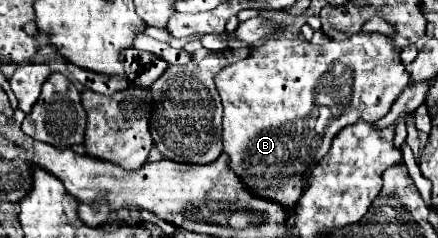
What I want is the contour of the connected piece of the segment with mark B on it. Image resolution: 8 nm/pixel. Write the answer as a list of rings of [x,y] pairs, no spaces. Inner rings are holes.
[[[355,33],[347,41],[321,45],[267,39],[263,47],[251,49],[247,59],[215,75],[225,109],[223,153],[229,155],[229,169],[251,193],[293,209],[311,175],[307,167],[323,159],[335,135],[357,121],[375,123],[391,109],[407,81],[399,51],[381,33]]]

